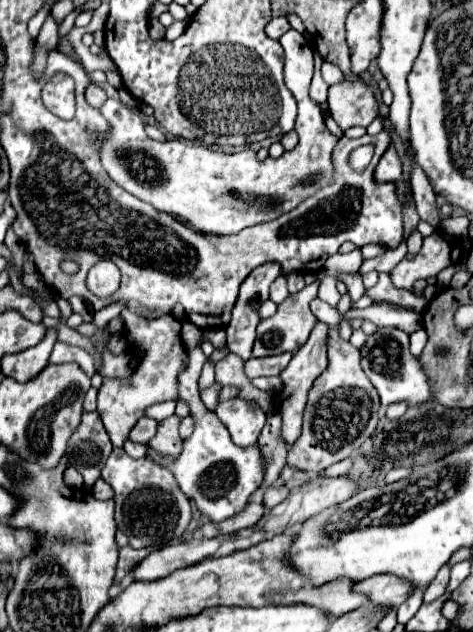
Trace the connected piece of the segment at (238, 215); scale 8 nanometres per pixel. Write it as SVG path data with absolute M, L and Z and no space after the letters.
M296 29L286 31L280 37L280 43L284 47L284 82L286 87L292 91L292 95L296 97L298 106L294 130L300 137L300 141L292 151L284 151L284 155L278 159L268 157L260 161L256 157L256 151L248 147L238 153L226 153L220 149L194 145L194 143L186 143L180 139L160 143L146 135L144 121L138 113L128 109L120 99L108 99L100 109L102 115L108 119L108 123L112 123L112 135L108 137L108 143L104 145L104 151L102 151L102 163L108 175L128 193L150 203L158 211L176 213L180 217L186 217L202 233L214 233L214 235L232 235L232 233L242 231L244 227L272 221L292 211L294 207L298 207L304 199L308 199L308 195L314 195L314 191L318 191L320 187L332 183L332 177L334 177L332 175L332 149L338 143L338 137L334 137L326 129L318 103L314 103L308 95L312 73L314 73L314 51L310 43L306 41L306 37L298 33Z

